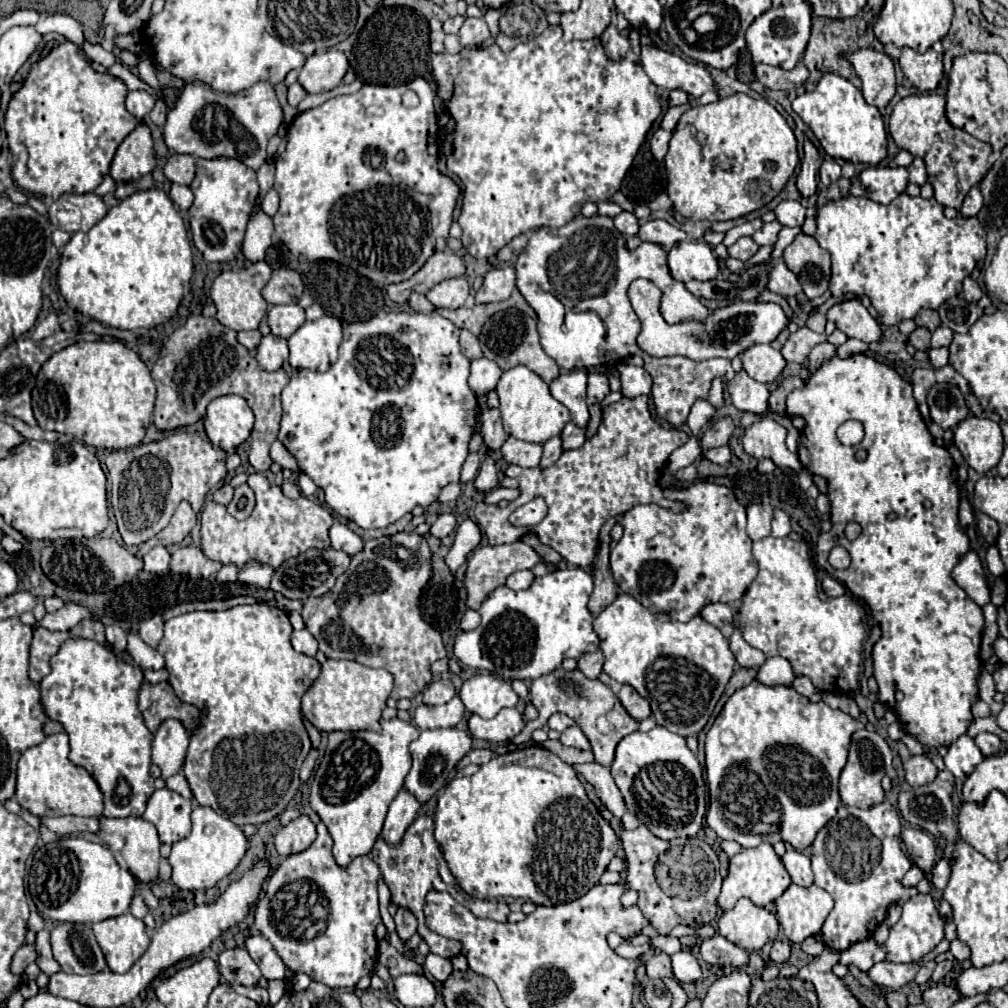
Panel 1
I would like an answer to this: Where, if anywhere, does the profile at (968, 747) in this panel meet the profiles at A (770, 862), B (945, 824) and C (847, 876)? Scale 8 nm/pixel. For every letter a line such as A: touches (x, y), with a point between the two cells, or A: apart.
A: apart
B: touches (948, 769)
C: apart

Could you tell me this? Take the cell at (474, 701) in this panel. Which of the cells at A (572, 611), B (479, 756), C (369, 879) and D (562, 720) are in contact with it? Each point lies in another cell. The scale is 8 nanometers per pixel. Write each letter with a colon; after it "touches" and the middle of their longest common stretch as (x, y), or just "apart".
A: touches (495, 674)
B: apart
C: apart
D: apart

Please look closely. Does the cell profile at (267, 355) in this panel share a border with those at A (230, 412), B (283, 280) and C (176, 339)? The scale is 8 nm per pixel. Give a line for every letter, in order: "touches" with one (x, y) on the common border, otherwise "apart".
A: apart
B: apart
C: touches (263, 368)

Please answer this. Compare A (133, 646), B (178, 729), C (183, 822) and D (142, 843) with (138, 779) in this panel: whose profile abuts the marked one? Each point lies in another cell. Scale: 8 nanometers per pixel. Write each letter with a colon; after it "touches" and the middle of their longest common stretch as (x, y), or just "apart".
A: touches (135, 665)
B: touches (151, 748)
C: touches (147, 802)
D: touches (121, 817)

